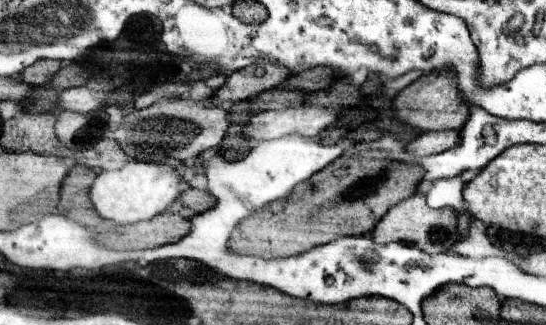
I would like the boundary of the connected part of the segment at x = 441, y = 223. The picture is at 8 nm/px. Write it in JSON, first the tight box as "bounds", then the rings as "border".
{"bounds":[370,194,460,254],"border":[[[414,194],[414,196],[406,198],[406,200],[402,200],[400,204],[392,206],[386,212],[386,216],[376,224],[376,228],[372,230],[370,236],[378,244],[388,244],[388,242],[414,244],[414,246],[418,246],[426,254],[446,252],[460,238],[458,228],[456,228],[456,214],[454,214],[454,210],[448,210],[448,208],[432,210],[426,204],[424,196],[418,196],[418,194]]]}

